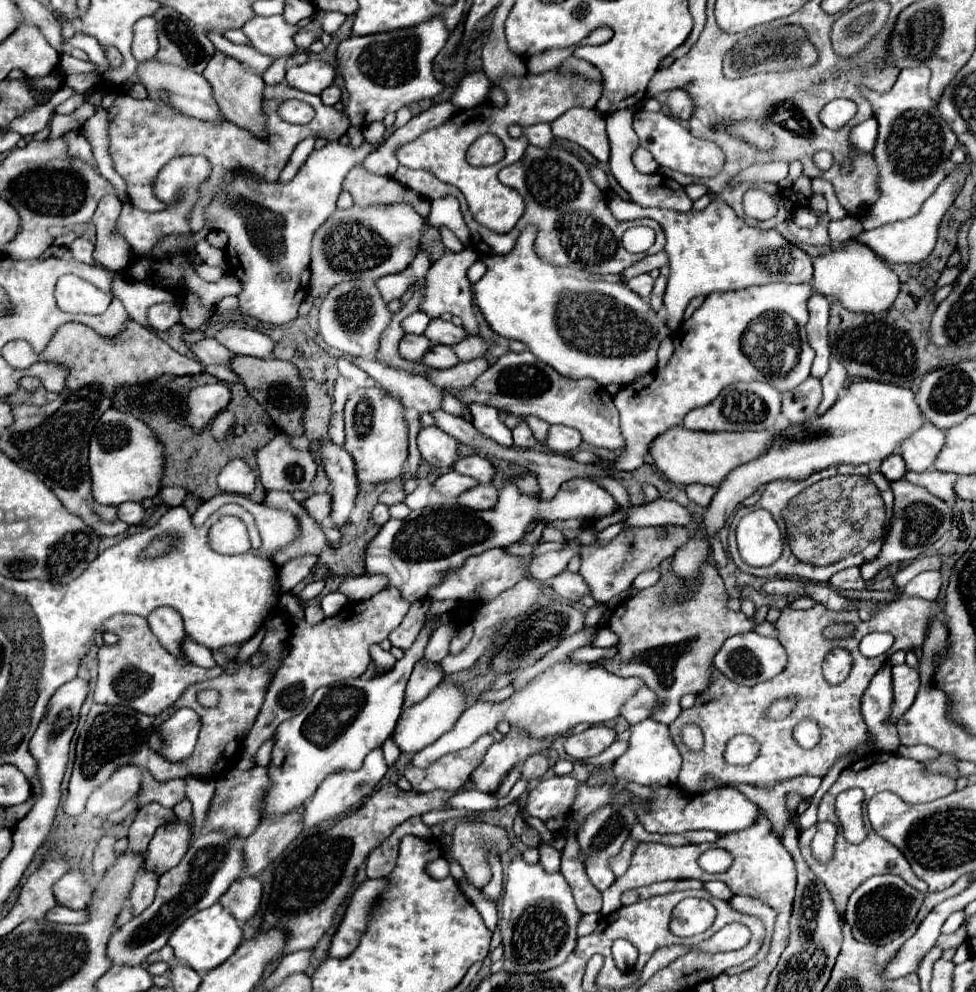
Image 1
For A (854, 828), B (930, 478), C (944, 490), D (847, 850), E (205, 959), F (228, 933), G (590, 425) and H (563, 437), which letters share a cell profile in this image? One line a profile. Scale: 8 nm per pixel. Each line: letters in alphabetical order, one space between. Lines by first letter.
A
B C
D
E F
G
H

